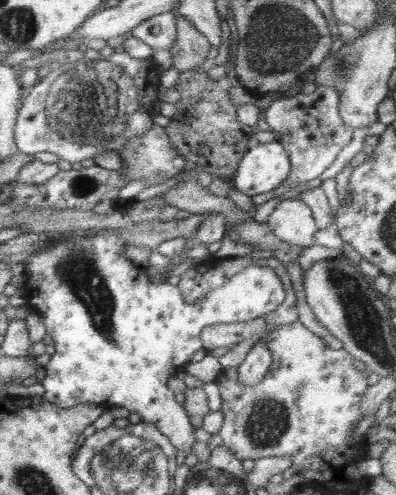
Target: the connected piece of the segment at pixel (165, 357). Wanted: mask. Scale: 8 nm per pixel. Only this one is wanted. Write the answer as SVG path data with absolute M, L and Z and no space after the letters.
M101 229L96 230L96 233L61 233L54 237L54 241L50 243L50 247L32 255L25 263L25 273L28 275L28 280L25 283L24 295L31 307L35 307L39 313L44 317L46 326L48 327L48 334L52 336L55 341L56 352L53 355L49 365L47 366L47 375L41 382L45 387L45 398L54 405L64 407L65 409L81 405L83 403L94 403L109 409L112 406L126 407L131 412L139 413L143 421L147 423L154 423L161 431L168 435L179 452L184 455L189 455L197 443L197 431L192 422L192 416L189 415L188 408L181 405L175 397L176 392L169 387L169 379L172 375L177 375L180 370L185 370L187 365L193 361L193 355L207 349L204 344L203 333L209 326L217 325L219 323L243 323L245 320L251 321L258 317L263 317L269 313L277 311L285 300L288 298L288 292L285 291L284 283L281 281L281 276L272 267L262 266L261 264L252 265L244 269L240 274L237 274L228 286L221 287L211 293L209 297L201 299L197 303L189 303L185 300L184 293L181 291L179 285L173 285L165 281L164 283L153 283L153 275L149 275L149 266L143 267L141 263L133 263L119 255L121 246L126 245L127 241L122 236L118 229Z

